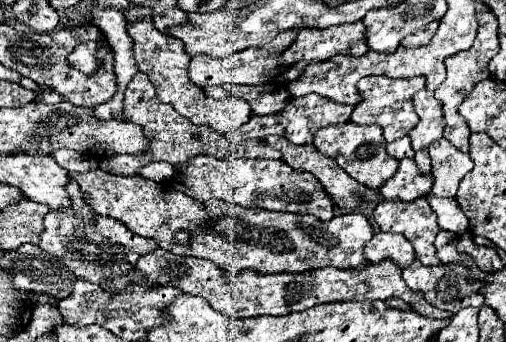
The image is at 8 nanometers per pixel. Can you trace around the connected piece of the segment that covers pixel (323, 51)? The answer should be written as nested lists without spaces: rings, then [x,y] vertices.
[[[357,20],[353,24],[343,24],[343,26],[331,26],[331,28],[325,28],[325,30],[301,30],[299,36],[295,38],[293,46],[287,48],[279,56],[279,62],[281,62],[279,70],[281,70],[281,76],[287,78],[287,82],[291,82],[313,60],[329,60],[335,54],[353,54],[353,52],[369,52],[369,46],[367,46],[367,40],[365,40],[363,20]]]

